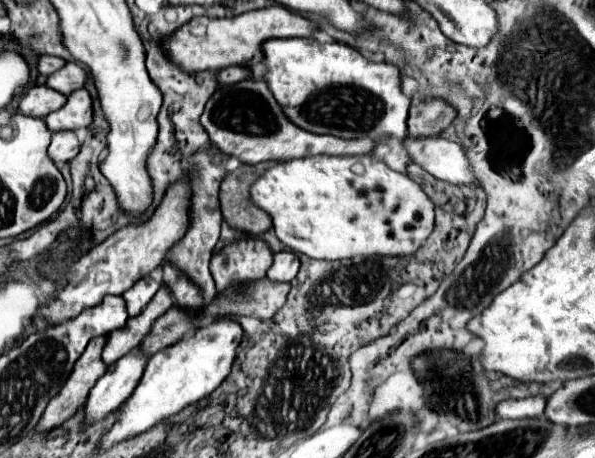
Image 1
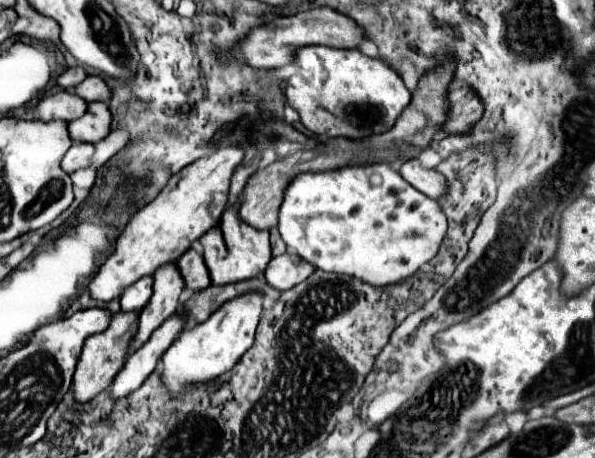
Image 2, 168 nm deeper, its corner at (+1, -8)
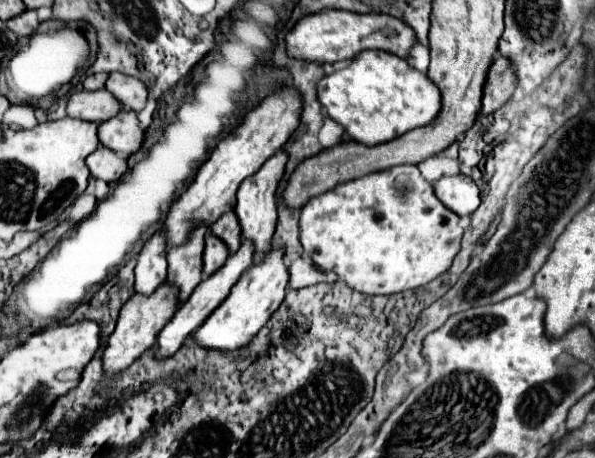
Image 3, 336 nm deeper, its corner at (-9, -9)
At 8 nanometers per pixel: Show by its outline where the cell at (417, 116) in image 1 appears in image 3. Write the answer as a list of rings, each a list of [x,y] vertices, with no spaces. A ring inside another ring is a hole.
[[[502,57],[496,59],[488,69],[480,115],[490,115],[498,111],[506,101],[512,99],[514,89],[516,89],[516,77],[512,65]]]

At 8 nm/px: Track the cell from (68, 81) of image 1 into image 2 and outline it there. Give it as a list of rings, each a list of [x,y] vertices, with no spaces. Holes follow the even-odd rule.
[[[88,76],[76,88],[76,94],[80,94],[88,102],[108,102],[112,98],[112,90],[108,88],[106,80],[100,76]]]

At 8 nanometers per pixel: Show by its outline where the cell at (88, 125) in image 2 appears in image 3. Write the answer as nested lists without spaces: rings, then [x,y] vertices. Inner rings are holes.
[[[120,109],[116,117],[98,123],[98,141],[112,151],[136,153],[142,145],[144,131],[138,127],[138,119],[134,111]]]

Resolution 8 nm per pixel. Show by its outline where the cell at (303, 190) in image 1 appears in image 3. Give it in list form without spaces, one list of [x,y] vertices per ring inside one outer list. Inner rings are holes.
[[[396,165],[392,169],[386,169],[386,171],[376,171],[376,173],[370,173],[366,177],[360,177],[360,179],[354,179],[354,181],[348,181],[348,183],[342,183],[338,185],[336,189],[330,189],[322,195],[316,195],[312,197],[300,211],[300,243],[302,243],[302,249],[304,253],[314,261],[314,265],[318,265],[322,271],[334,271],[342,281],[348,283],[348,287],[356,289],[356,291],[362,291],[366,295],[392,295],[392,293],[400,293],[400,291],[406,291],[406,289],[416,289],[416,287],[422,287],[426,283],[430,283],[434,277],[442,275],[450,265],[452,265],[452,259],[456,257],[456,253],[460,251],[460,239],[462,239],[462,233],[464,229],[460,227],[460,217],[450,211],[446,205],[442,205],[438,201],[438,197],[434,195],[434,189],[432,185],[422,177],[422,173],[418,171],[416,165]]]

